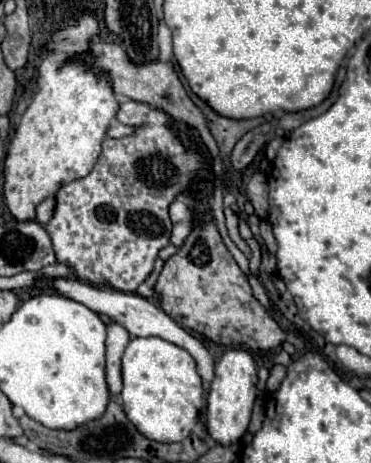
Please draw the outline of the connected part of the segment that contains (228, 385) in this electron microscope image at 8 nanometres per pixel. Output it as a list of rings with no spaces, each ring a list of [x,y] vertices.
[[[243,349],[227,351],[215,367],[215,379],[211,381],[211,389],[207,395],[209,437],[223,447],[237,443],[249,427],[255,397],[257,397],[257,369],[255,369],[255,361],[251,353]]]

